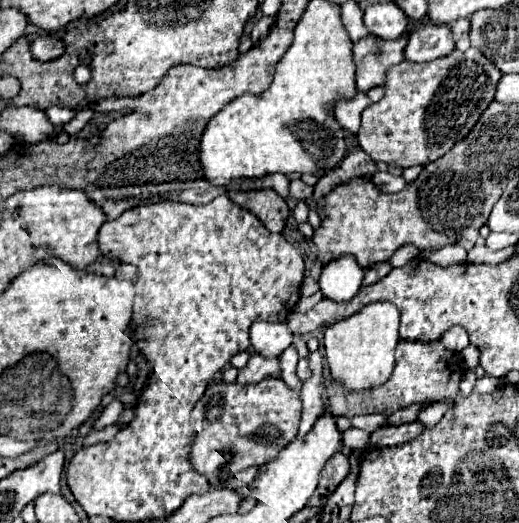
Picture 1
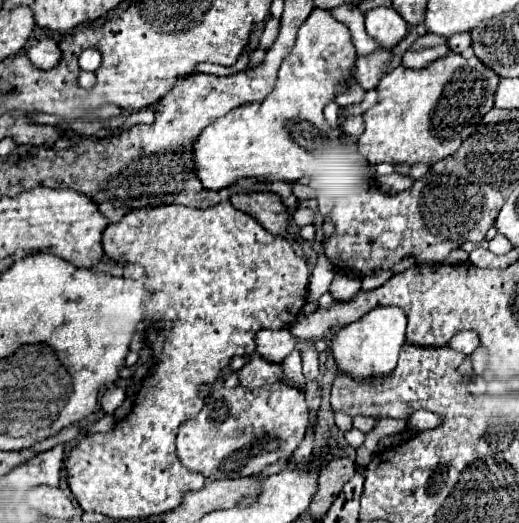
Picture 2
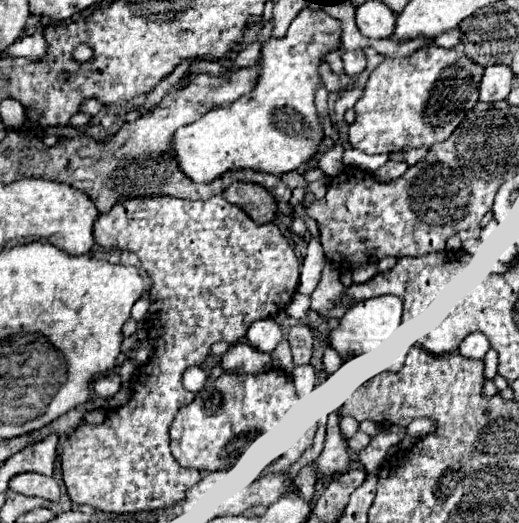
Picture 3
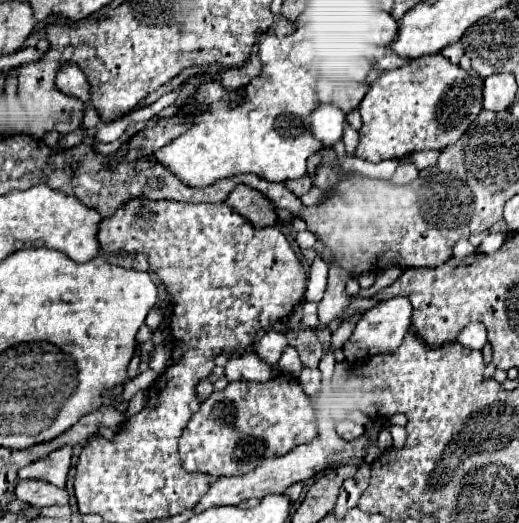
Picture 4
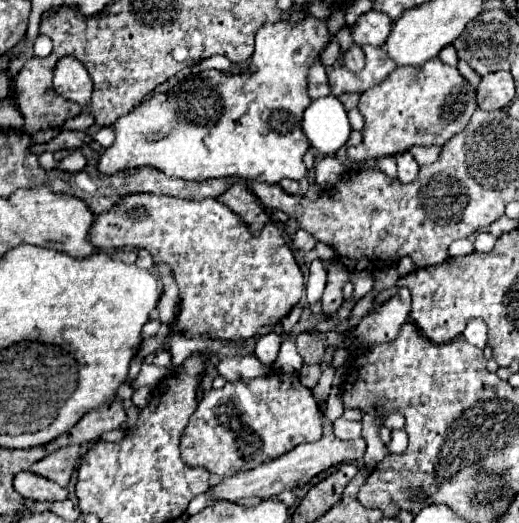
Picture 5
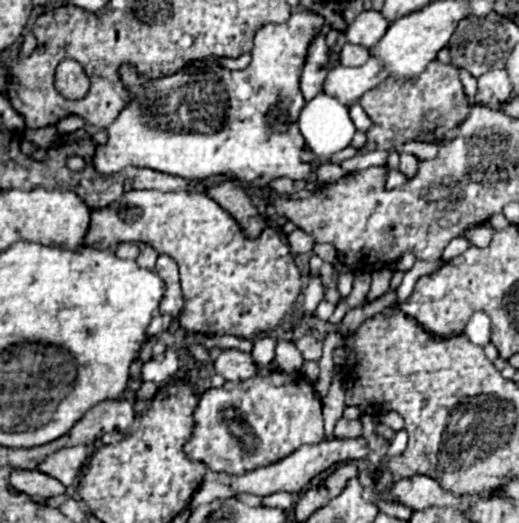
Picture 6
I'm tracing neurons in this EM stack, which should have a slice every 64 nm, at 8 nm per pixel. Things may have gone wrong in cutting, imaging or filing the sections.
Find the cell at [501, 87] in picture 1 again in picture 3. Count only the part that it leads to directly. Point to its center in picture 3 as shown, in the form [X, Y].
[498, 84]

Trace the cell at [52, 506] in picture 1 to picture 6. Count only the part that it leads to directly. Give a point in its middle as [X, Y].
[32, 483]

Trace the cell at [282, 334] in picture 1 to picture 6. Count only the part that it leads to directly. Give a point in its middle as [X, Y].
[264, 351]

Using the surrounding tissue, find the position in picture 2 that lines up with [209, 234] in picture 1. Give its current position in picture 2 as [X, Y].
[214, 240]

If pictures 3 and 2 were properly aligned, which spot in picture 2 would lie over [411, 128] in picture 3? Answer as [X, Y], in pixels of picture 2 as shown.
[419, 137]

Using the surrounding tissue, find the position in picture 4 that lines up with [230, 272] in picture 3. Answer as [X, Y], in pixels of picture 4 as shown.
[239, 282]

